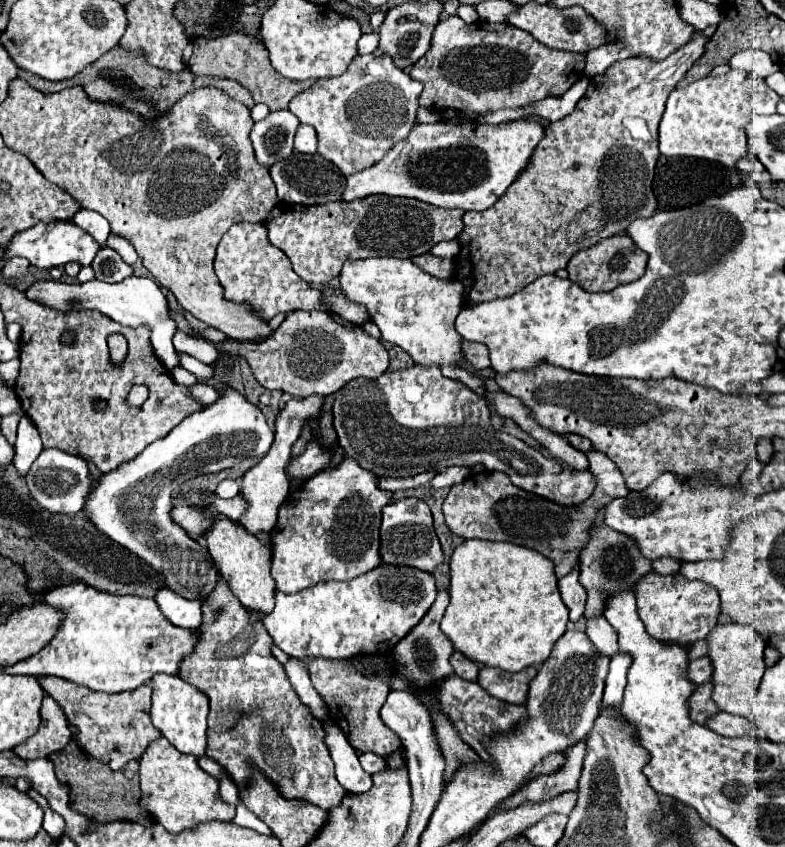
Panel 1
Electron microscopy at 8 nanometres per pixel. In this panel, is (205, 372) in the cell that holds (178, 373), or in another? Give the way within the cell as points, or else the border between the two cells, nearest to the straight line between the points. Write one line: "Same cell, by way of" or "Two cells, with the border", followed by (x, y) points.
Two cells, with the border (181, 365), (186, 370), (189, 370), (189, 372), (191, 372), (198, 379), (198, 381)

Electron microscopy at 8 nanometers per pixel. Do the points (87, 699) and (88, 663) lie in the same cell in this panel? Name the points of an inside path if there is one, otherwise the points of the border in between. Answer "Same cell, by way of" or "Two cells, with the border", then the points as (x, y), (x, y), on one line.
Two cells, with the border (39, 678), (58, 676), (59, 678), (76, 682), (81, 686), (86, 686), (91, 690), (108, 693), (126, 692), (149, 684)

